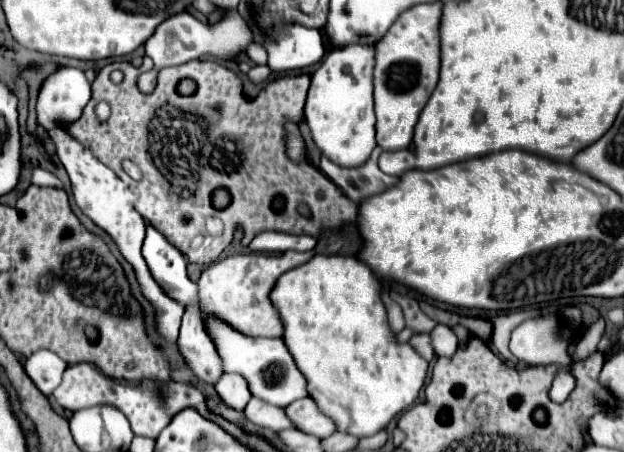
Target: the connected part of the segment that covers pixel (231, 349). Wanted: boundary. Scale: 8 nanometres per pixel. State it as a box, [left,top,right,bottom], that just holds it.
[203,315,305,407]

